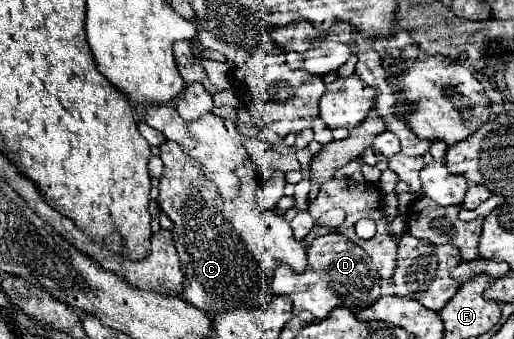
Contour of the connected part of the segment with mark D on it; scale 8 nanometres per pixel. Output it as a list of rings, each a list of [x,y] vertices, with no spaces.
[[[329,233],[317,237],[307,253],[309,267],[303,275],[295,275],[289,267],[277,267],[273,277],[273,293],[275,295],[289,295],[293,301],[293,313],[299,315],[301,311],[311,311],[317,319],[327,319],[327,315],[337,307],[349,309],[363,309],[373,305],[381,297],[379,287],[379,273],[373,265],[371,257],[353,241],[349,241],[341,233]]]

